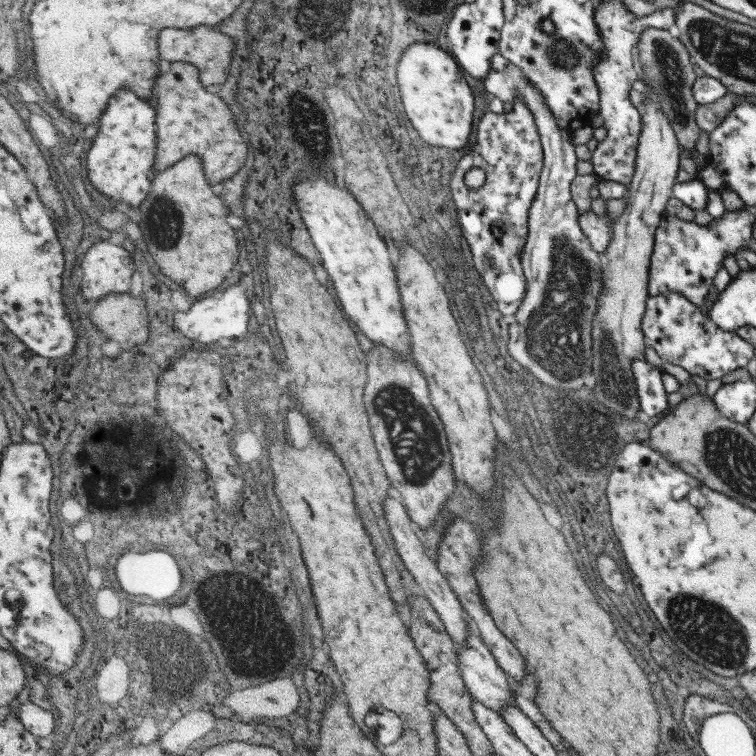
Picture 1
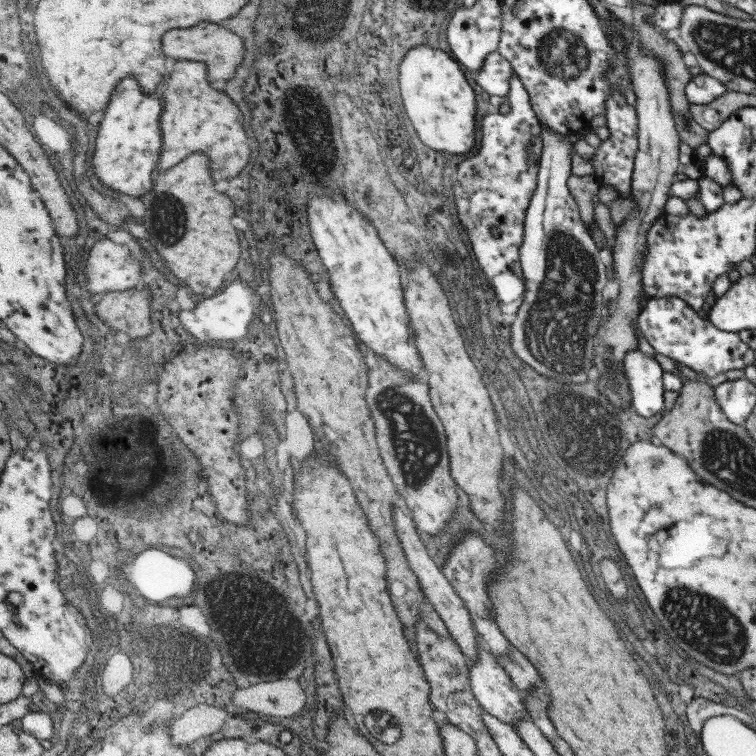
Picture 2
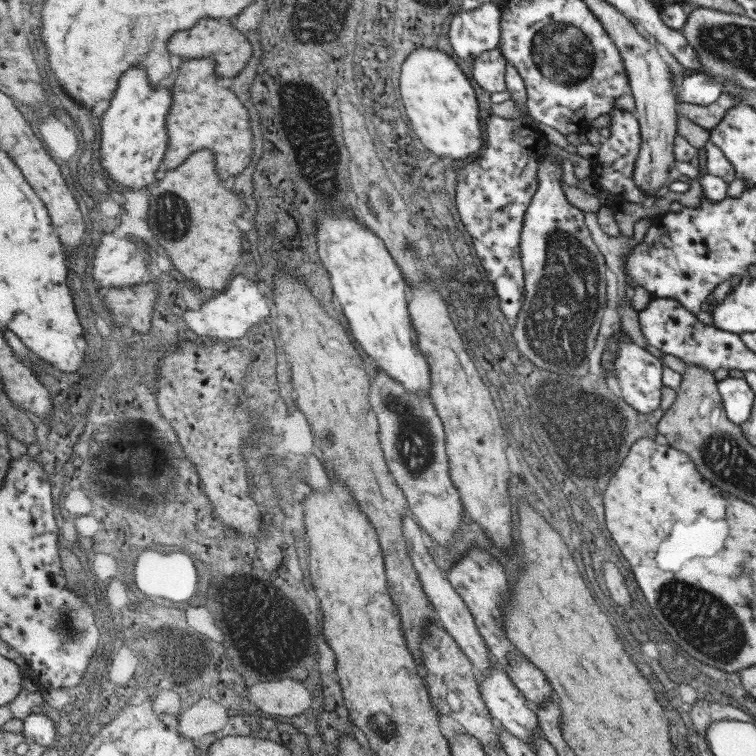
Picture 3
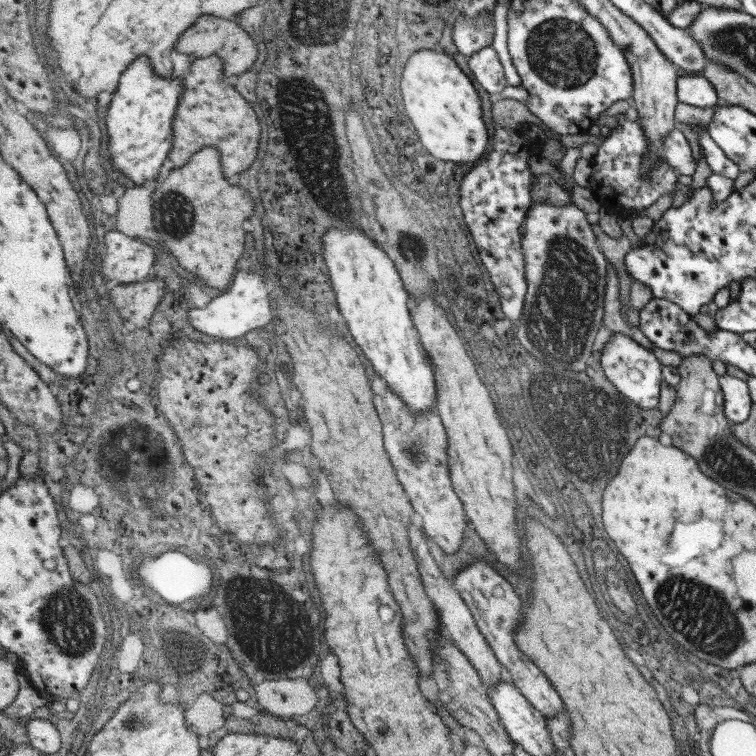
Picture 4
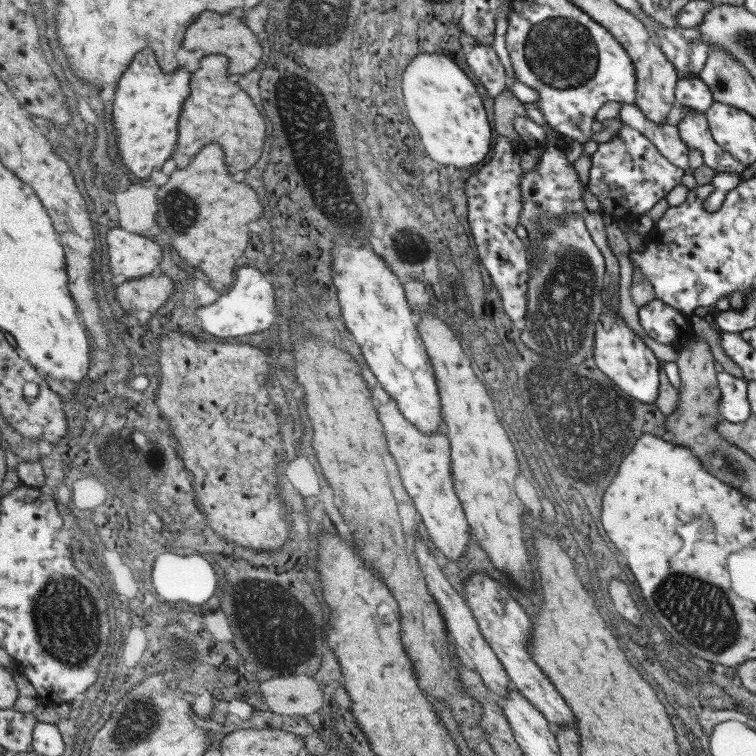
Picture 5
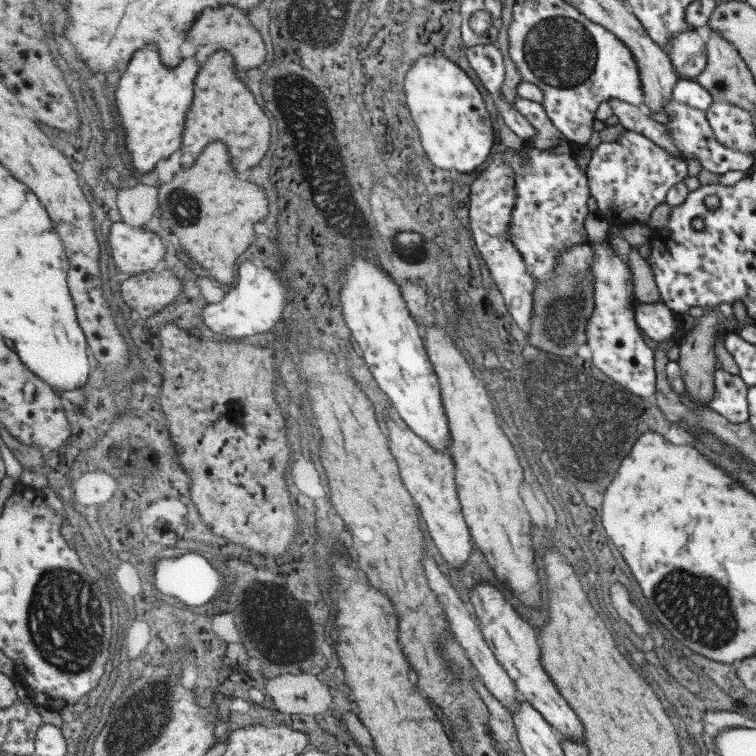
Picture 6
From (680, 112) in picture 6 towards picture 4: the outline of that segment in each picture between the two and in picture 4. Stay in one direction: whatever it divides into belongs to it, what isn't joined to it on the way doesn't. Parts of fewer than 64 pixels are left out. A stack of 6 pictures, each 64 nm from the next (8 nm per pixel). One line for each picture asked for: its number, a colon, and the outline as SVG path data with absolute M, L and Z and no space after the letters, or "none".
4: M689 126L695 134L699 134L699 142L701 142L701 148L703 148L703 158L707 160L707 166L713 174L719 174L719 176L725 176L725 178L731 178L735 180L737 174L741 172L739 166L735 162L731 162L725 152L711 140L711 136L707 134L707 128L703 126Z
5: M689 110L675 128L681 134L681 140L687 144L689 152L695 150L695 154L701 156L703 164L715 174L741 174L747 168L747 164L735 160L713 140L705 112Z

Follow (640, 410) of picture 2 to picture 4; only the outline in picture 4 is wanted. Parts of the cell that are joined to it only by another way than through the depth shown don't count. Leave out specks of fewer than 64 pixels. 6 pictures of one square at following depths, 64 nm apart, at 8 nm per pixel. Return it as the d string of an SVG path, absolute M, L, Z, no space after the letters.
M611 332L609 340L603 344L599 362L601 362L601 368L603 368L605 376L607 376L607 380L627 400L631 400L633 404L637 404L641 410L657 408L659 394L661 394L661 384L663 384L663 376L661 376L661 364L655 360L653 352L641 348L637 342L633 342L631 338L623 336L619 332Z

